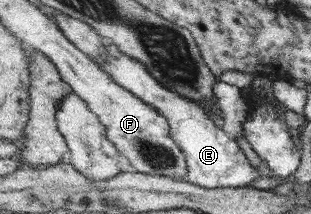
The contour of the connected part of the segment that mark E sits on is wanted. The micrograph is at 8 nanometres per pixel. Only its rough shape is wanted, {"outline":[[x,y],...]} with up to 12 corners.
{"outline":[[107,42],[100,64],[169,120],[188,182],[245,188],[261,173],[197,102]]}

